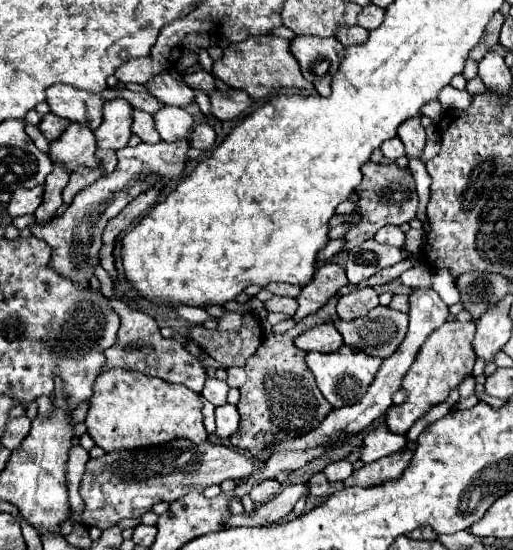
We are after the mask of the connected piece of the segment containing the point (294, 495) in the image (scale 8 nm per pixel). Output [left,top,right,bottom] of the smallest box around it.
[224,485,308,527]

